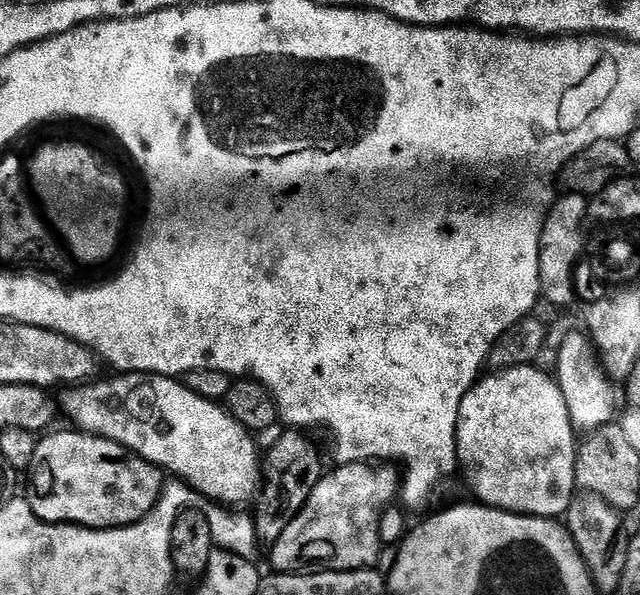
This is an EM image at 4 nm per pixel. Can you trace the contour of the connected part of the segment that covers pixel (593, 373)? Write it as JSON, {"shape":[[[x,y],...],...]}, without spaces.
{"shape":[[[587,334],[568,335],[561,341],[560,348],[556,351],[554,378],[560,386],[564,407],[570,413],[570,421],[577,432],[599,432],[612,418],[612,422],[617,418],[616,395],[612,392],[613,380],[608,378],[601,367],[592,340]]]}

